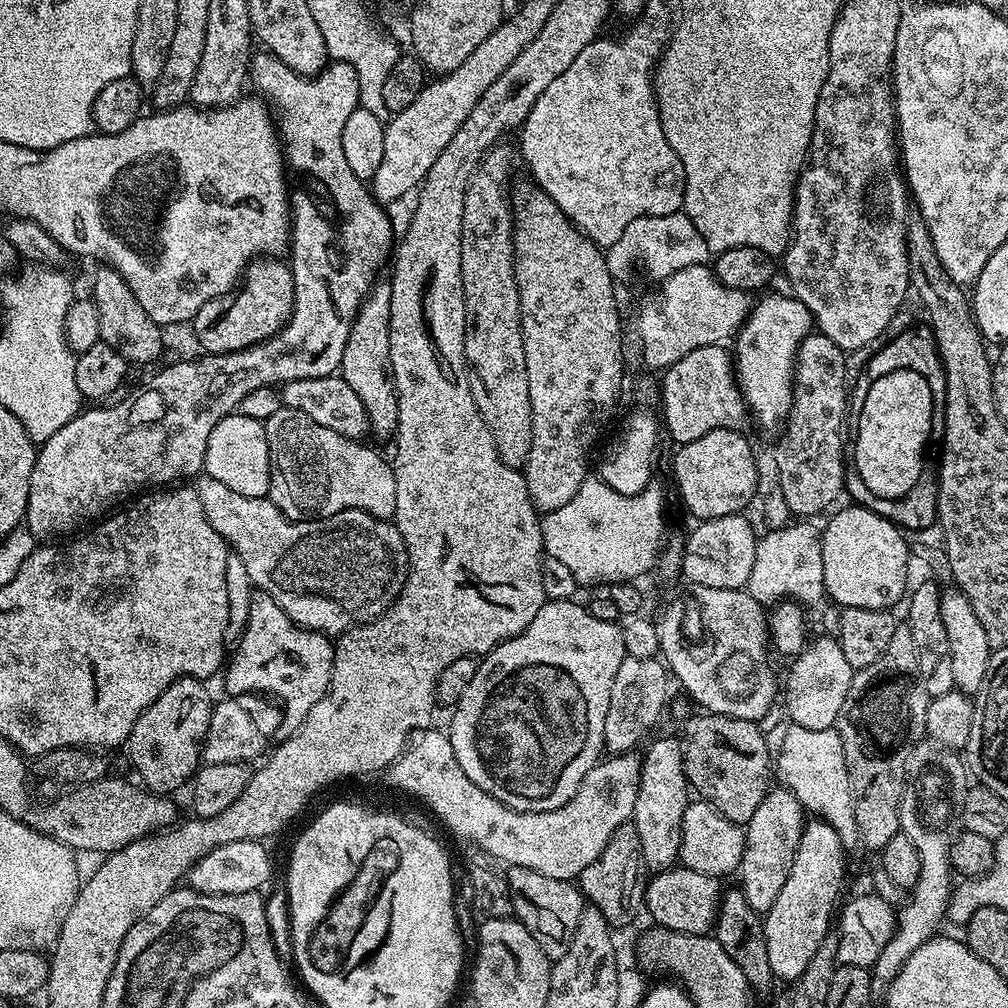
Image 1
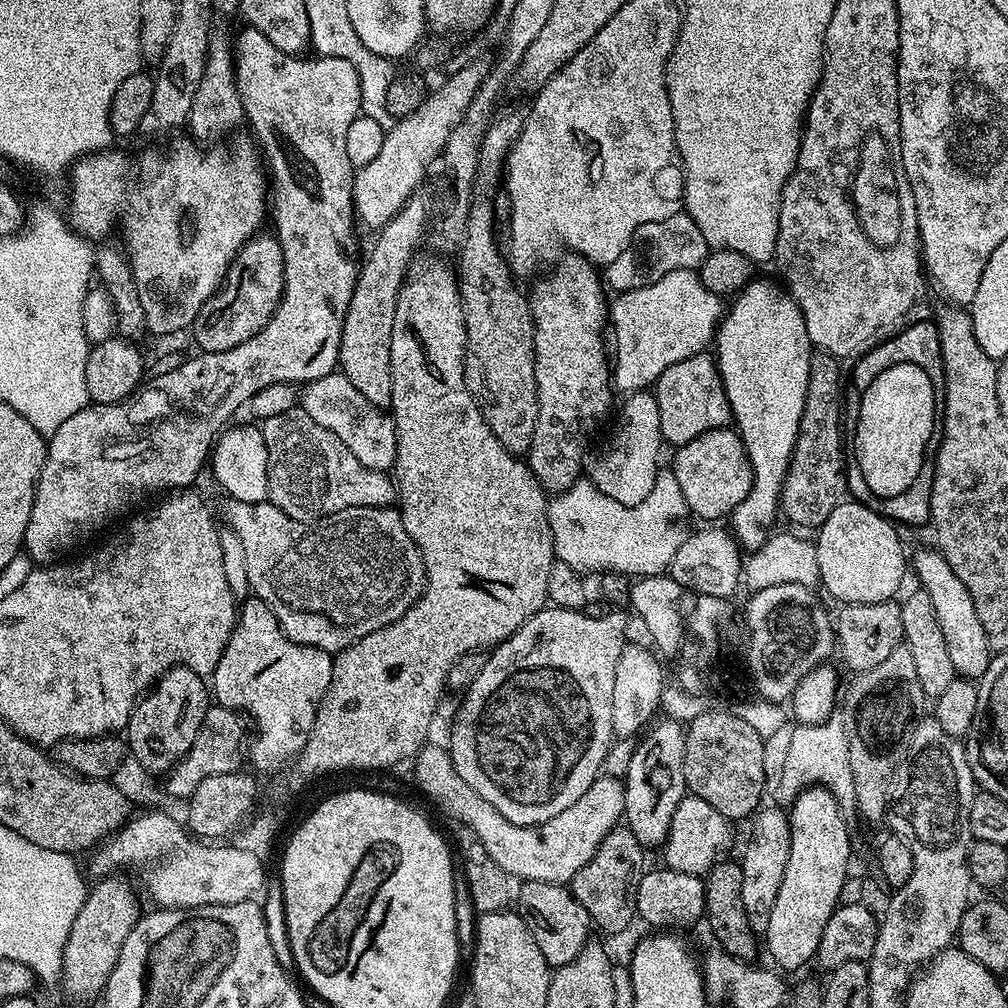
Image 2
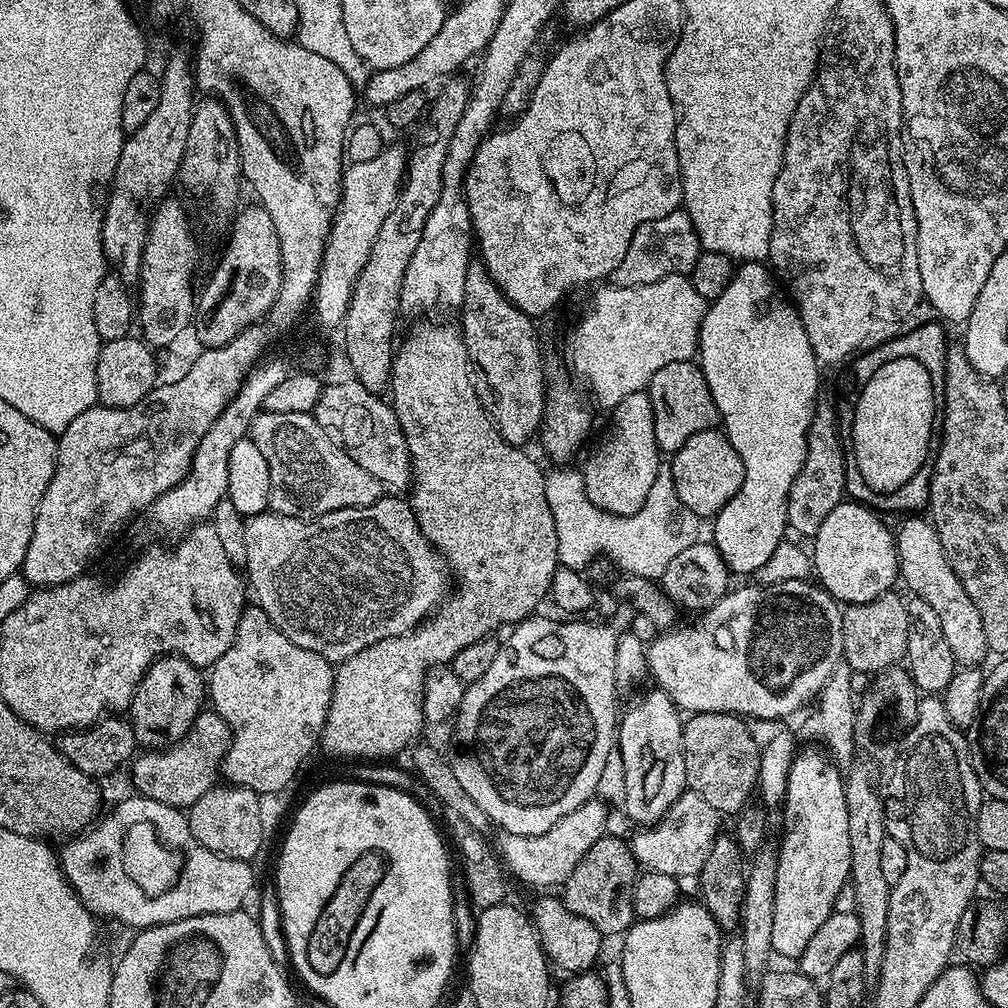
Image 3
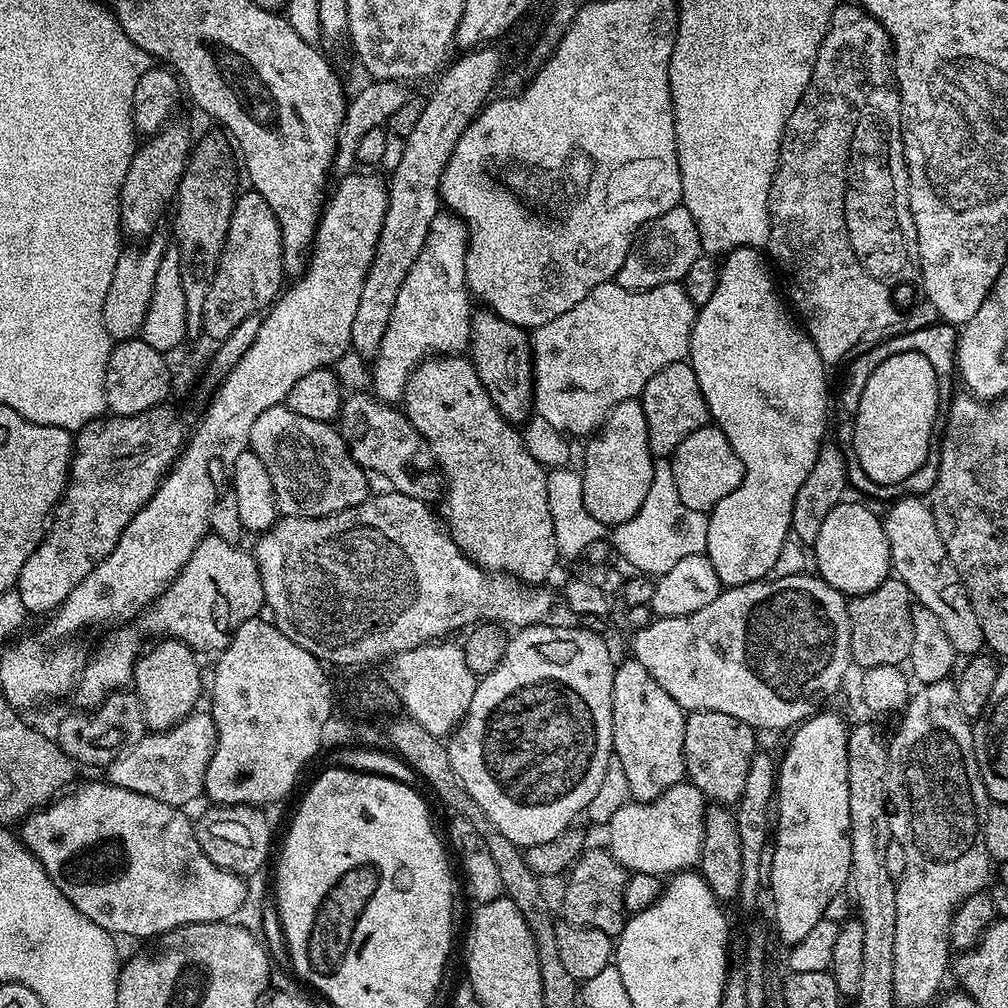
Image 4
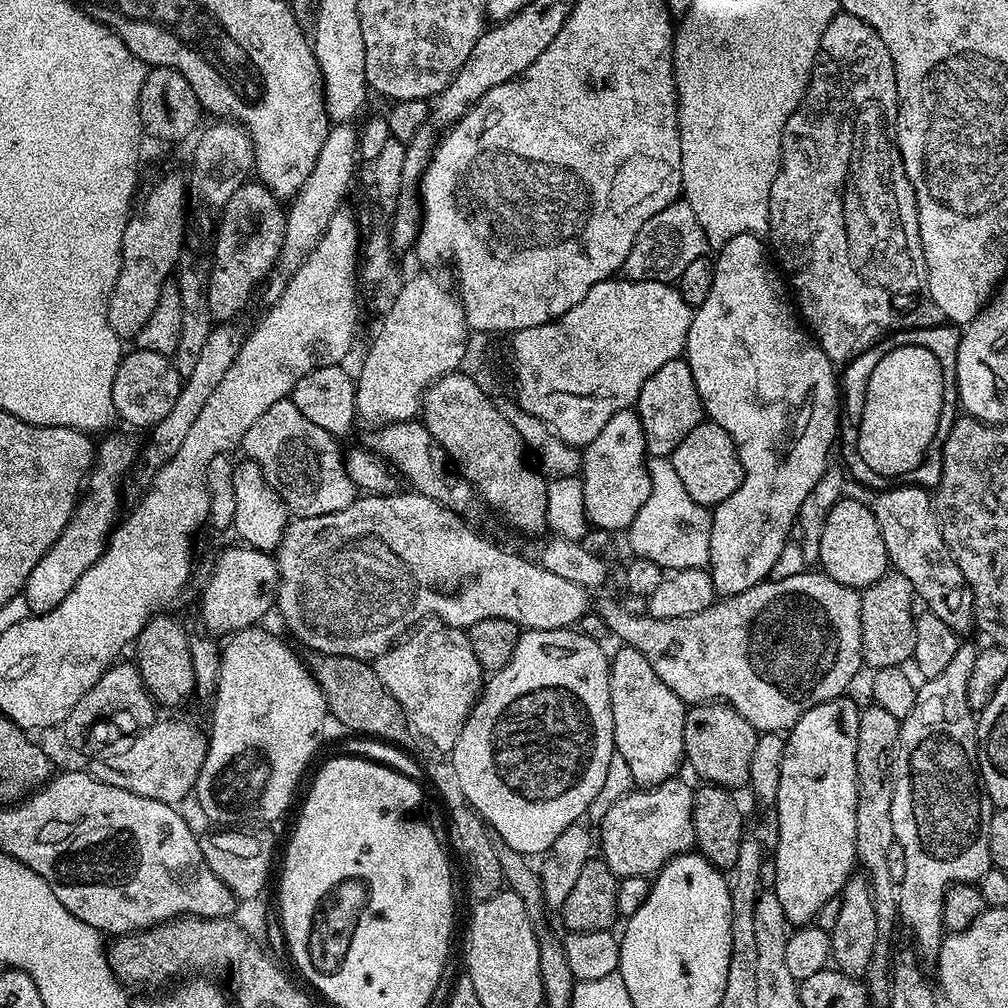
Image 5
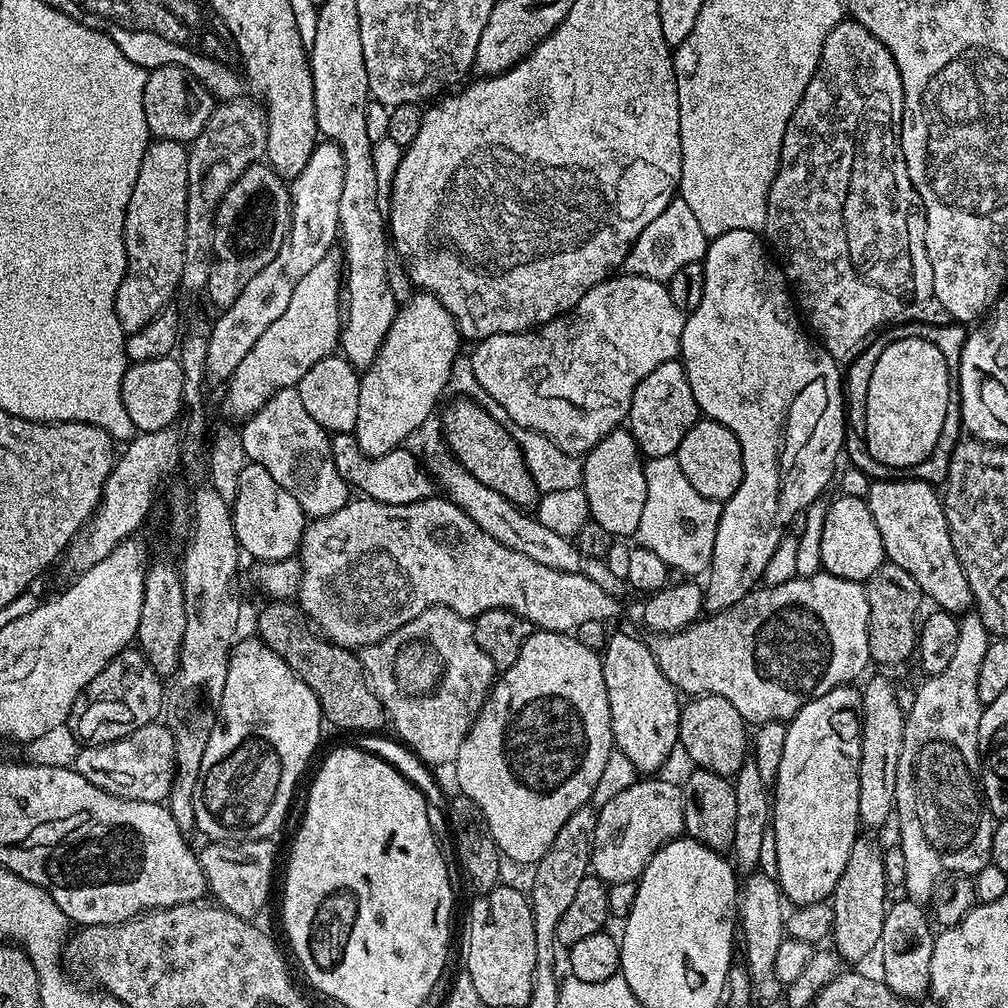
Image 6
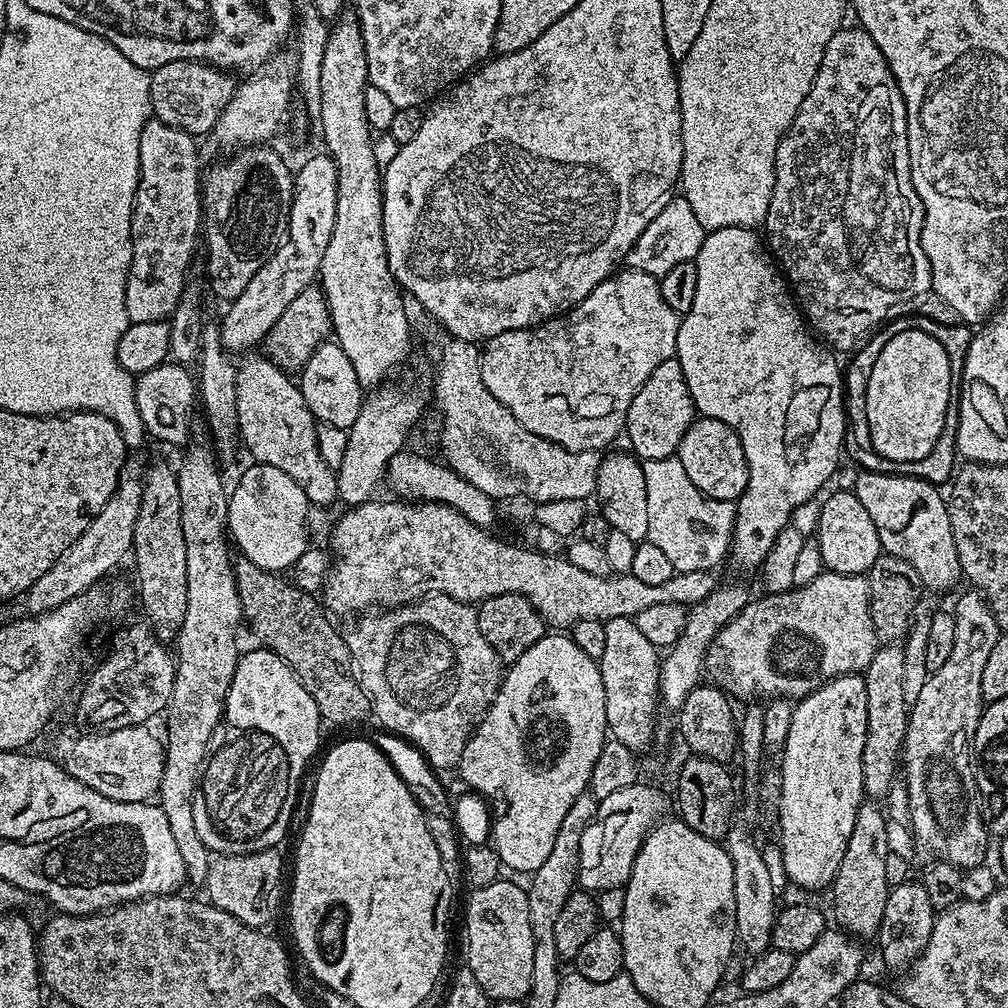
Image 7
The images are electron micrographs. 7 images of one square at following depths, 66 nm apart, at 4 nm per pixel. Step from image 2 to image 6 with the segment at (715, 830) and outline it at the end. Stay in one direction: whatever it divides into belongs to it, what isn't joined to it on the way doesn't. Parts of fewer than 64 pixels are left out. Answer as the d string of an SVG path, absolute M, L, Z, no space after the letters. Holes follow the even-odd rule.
M660 778L637 779L598 808L590 872L609 886L639 880L650 858L663 844L685 835L683 787L679 783L656 779Z

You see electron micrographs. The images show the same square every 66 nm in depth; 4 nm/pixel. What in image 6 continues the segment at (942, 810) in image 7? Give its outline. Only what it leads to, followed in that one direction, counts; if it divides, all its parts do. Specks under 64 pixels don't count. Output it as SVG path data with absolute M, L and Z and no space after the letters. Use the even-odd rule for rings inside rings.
M964 614L959 617L960 629L958 630L958 647L954 650L950 663L946 665L946 670L937 676L928 676L925 684L916 692L916 697L912 700L912 708L907 709L904 718L904 737L902 738L902 754L898 758L898 774L896 775L896 807L894 809L895 823L900 823L900 837L898 843L902 854L906 854L906 882L903 891L911 899L917 902L924 902L929 899L934 890L934 886L942 877L949 874L959 874L961 876L975 876L978 870L982 870L987 864L992 863L992 829L994 827L994 817L992 811L988 809L982 795L982 789L978 783L978 773L980 771L980 713L982 705L978 698L978 670L982 670L982 657L986 654L990 643L990 633L987 626L982 622L982 618L975 614Z

